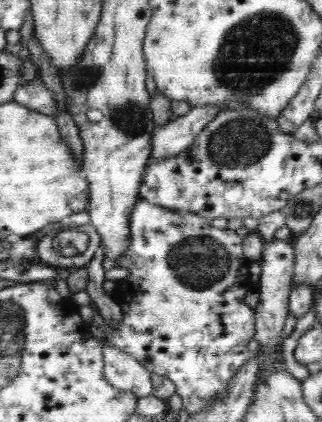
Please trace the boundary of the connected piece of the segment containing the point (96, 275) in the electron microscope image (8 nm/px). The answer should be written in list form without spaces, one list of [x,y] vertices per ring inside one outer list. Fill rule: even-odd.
[[[100,245],[99,249],[95,251],[95,257],[84,266],[89,272],[89,281],[85,291],[88,293],[91,304],[99,313],[98,320],[115,323],[121,321],[121,306],[103,288],[103,283],[106,280],[105,269],[102,266],[103,258],[102,245]]]

